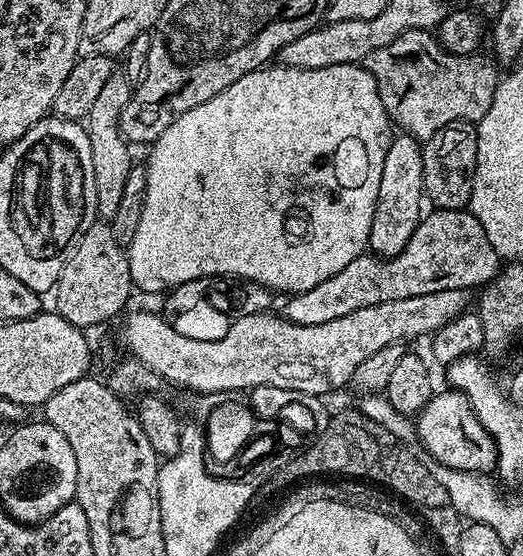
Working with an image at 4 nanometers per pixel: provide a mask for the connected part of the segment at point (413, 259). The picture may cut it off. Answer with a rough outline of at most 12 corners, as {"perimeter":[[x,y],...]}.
{"perimeter":[[422,215],[402,252],[356,256],[288,297],[293,324],[435,290],[481,290],[503,267],[479,218]]}

